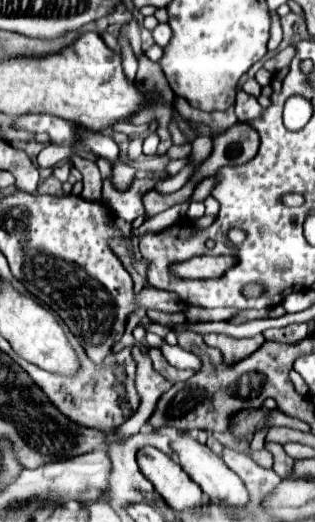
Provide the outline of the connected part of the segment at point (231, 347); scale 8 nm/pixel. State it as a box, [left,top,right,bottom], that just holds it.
[206,333,264,363]

